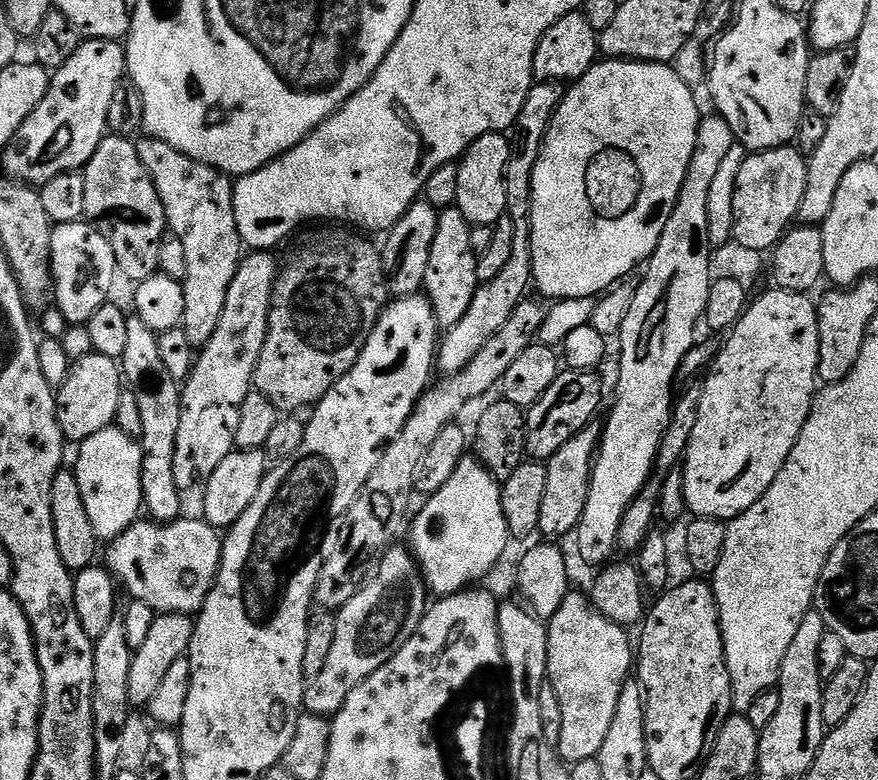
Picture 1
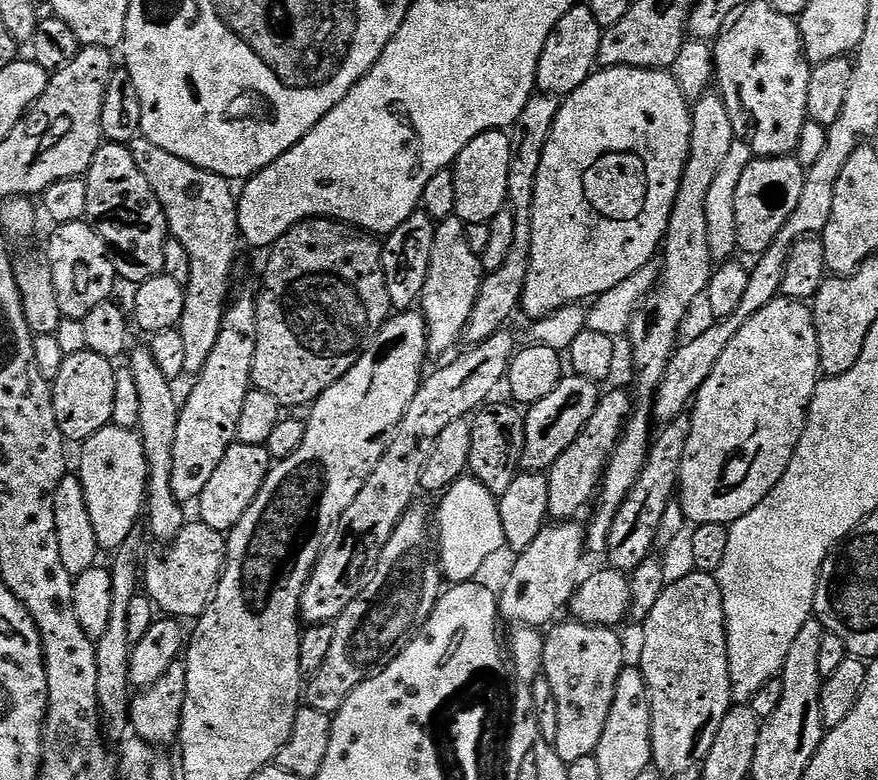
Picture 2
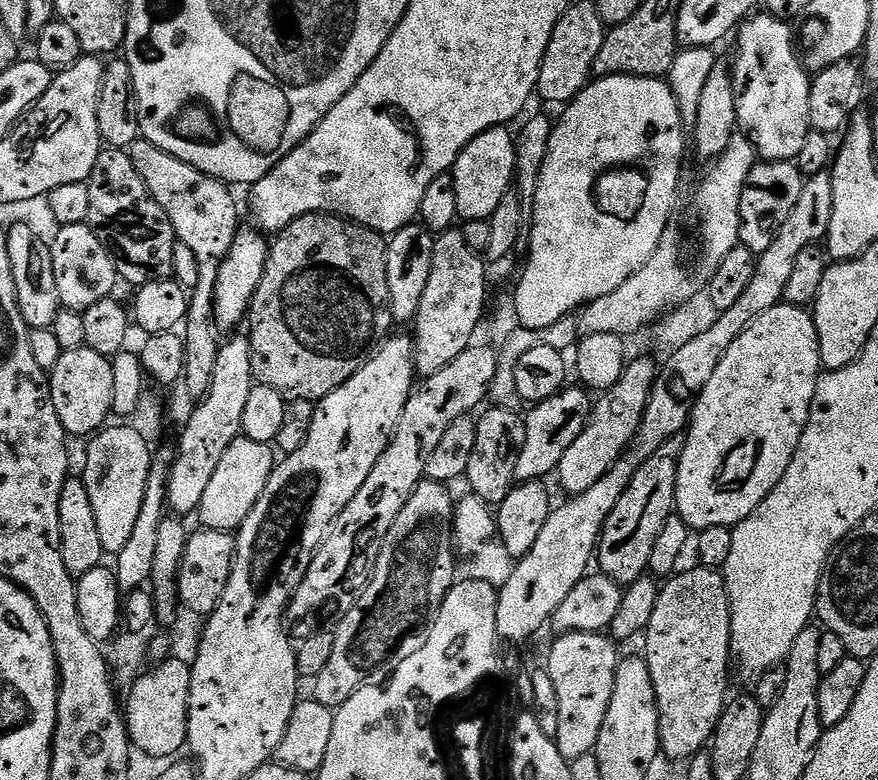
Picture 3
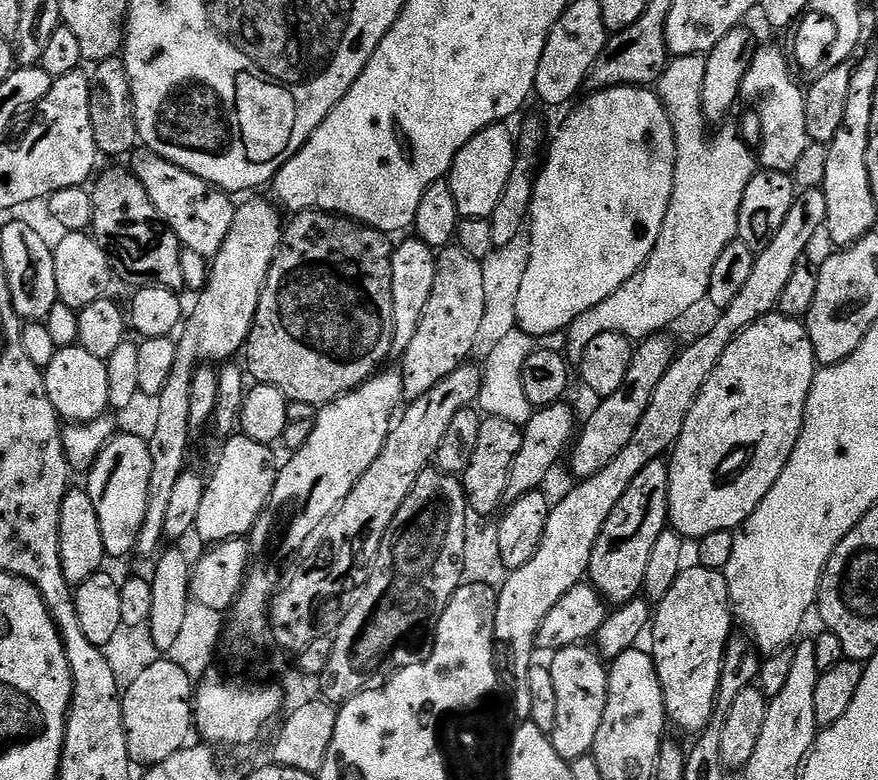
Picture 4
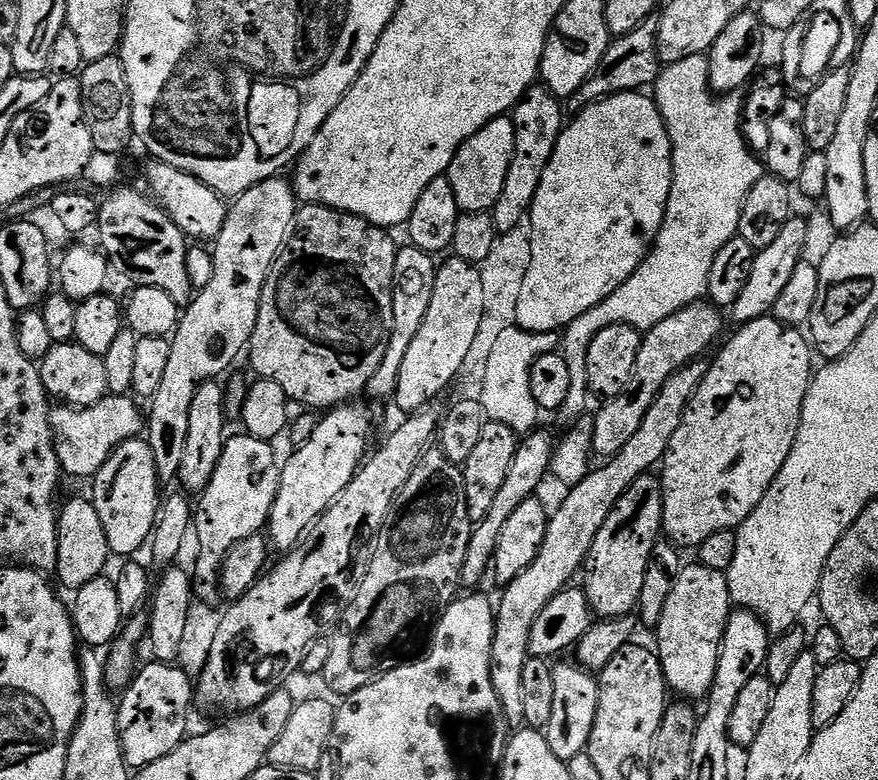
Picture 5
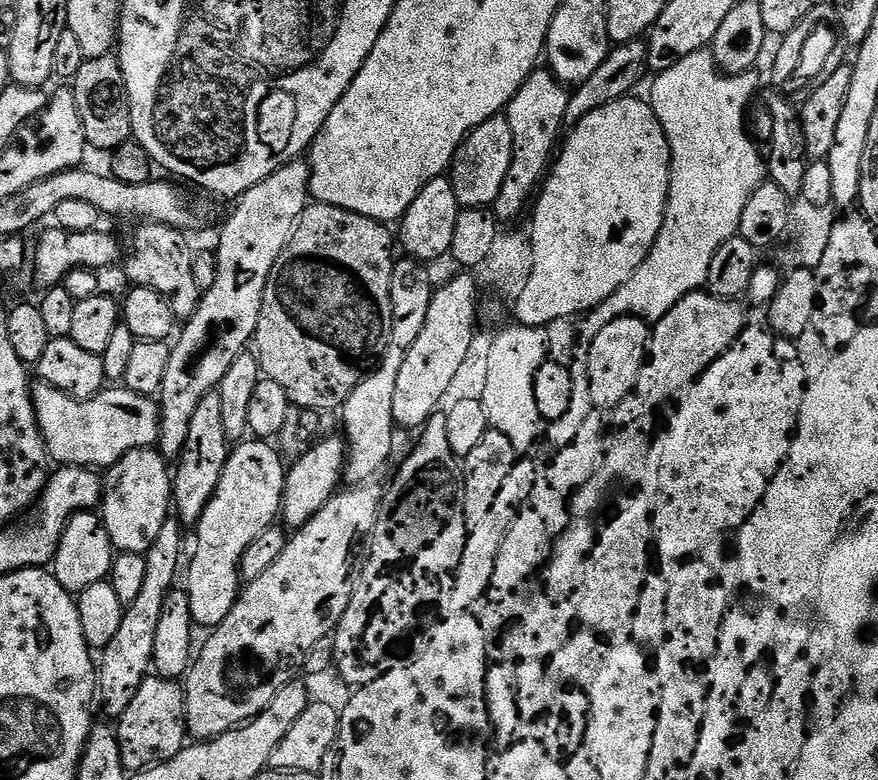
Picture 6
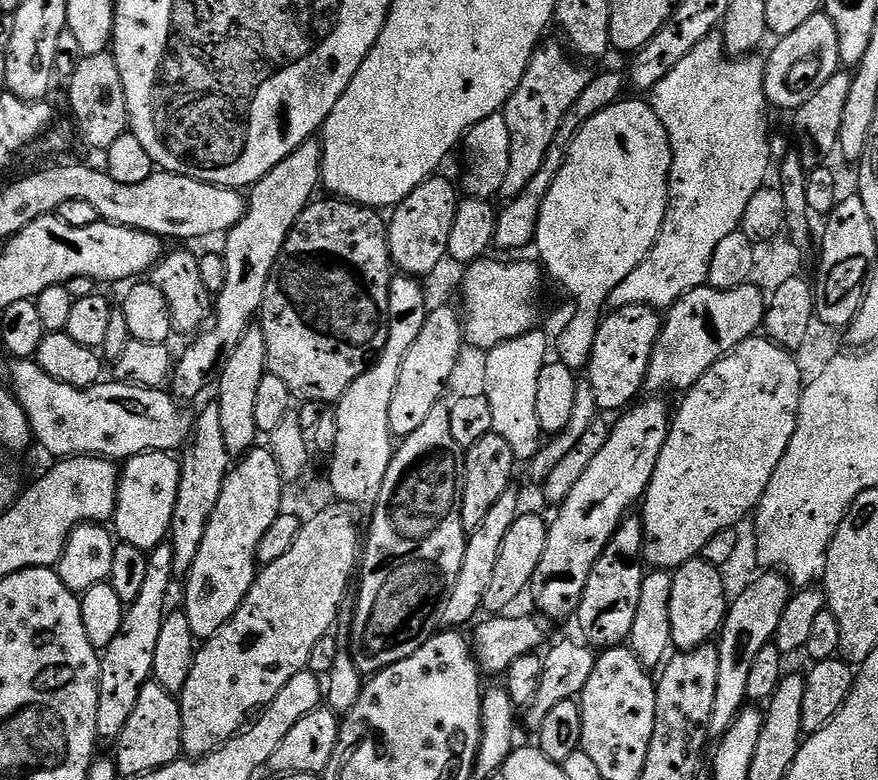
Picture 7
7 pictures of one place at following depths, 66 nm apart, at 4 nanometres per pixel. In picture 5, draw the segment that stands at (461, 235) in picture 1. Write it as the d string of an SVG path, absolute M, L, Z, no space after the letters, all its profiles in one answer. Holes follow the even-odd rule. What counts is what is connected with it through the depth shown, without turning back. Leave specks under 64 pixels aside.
M449 258L437 267L434 298L430 298L426 318L422 318L422 330L418 330L414 342L410 342L406 358L402 358L402 366L398 370L394 403L404 414L427 409L435 396L455 385L462 362L466 362L466 353L478 335L478 325L482 323L482 298L485 294L477 265Z

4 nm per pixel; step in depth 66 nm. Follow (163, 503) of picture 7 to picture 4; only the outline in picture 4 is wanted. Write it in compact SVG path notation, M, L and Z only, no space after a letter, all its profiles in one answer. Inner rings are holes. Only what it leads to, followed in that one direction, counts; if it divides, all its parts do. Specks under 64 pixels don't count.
M113 435L98 458L90 465L86 490L94 511L98 513L98 527L102 529L105 557L120 560L132 556L138 540L138 530L146 516L146 498L150 494L150 450L148 441L141 436Z

